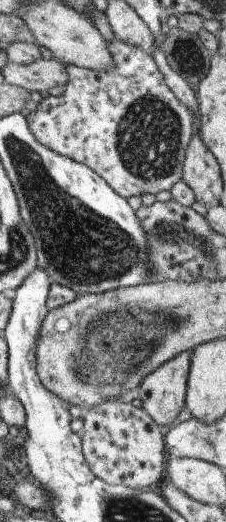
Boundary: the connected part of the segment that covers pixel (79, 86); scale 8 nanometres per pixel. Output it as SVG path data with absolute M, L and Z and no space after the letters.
M118 38L106 44L111 69L95 72L78 66L65 66L69 81L60 97L47 96L36 106L36 111L25 117L32 135L44 146L60 155L84 164L99 175L120 197L138 197L143 193L168 191L181 179L185 149L195 130L193 117L166 87L154 60L140 48Z

